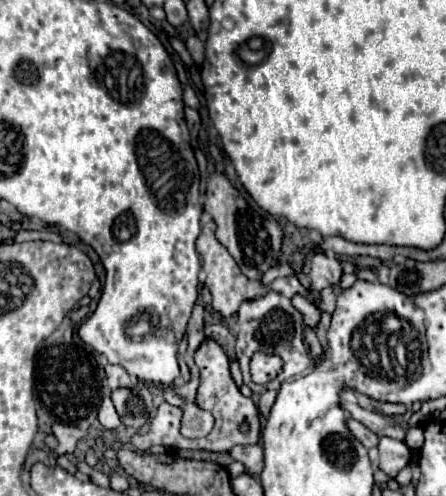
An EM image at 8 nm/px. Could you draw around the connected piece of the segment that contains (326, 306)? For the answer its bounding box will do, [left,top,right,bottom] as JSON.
[319,286,341,314]

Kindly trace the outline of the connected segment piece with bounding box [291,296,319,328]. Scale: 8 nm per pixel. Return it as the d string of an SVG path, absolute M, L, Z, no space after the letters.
M293 296L291 304L295 304L295 308L301 312L305 324L309 324L313 328L317 326L317 322L319 322L319 308L313 302L309 302L305 296Z

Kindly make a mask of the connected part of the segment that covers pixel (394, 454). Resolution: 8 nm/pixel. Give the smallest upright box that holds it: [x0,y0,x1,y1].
[379,438,411,478]

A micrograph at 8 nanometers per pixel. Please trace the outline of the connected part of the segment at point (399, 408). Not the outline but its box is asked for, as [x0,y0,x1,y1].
[355,392,407,415]

